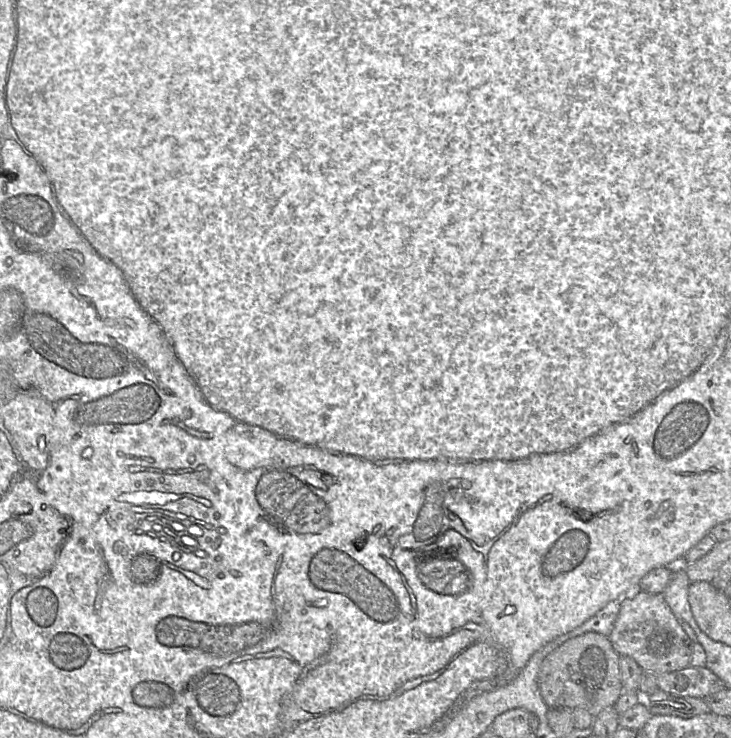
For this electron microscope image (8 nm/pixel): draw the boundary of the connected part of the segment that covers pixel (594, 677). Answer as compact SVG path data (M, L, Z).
M587 632L548 654L540 665L537 681L549 708L581 708L595 718L603 709L614 706L622 694L620 657L606 636Z

